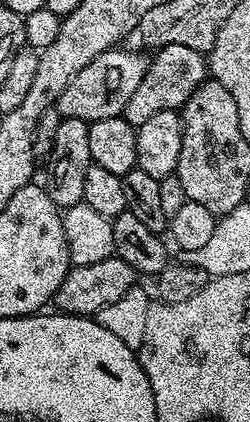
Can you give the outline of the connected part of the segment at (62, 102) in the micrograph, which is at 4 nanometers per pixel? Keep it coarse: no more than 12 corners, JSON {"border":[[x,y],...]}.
{"border":[[99,54],[59,94],[64,118],[124,113],[150,57]]}

